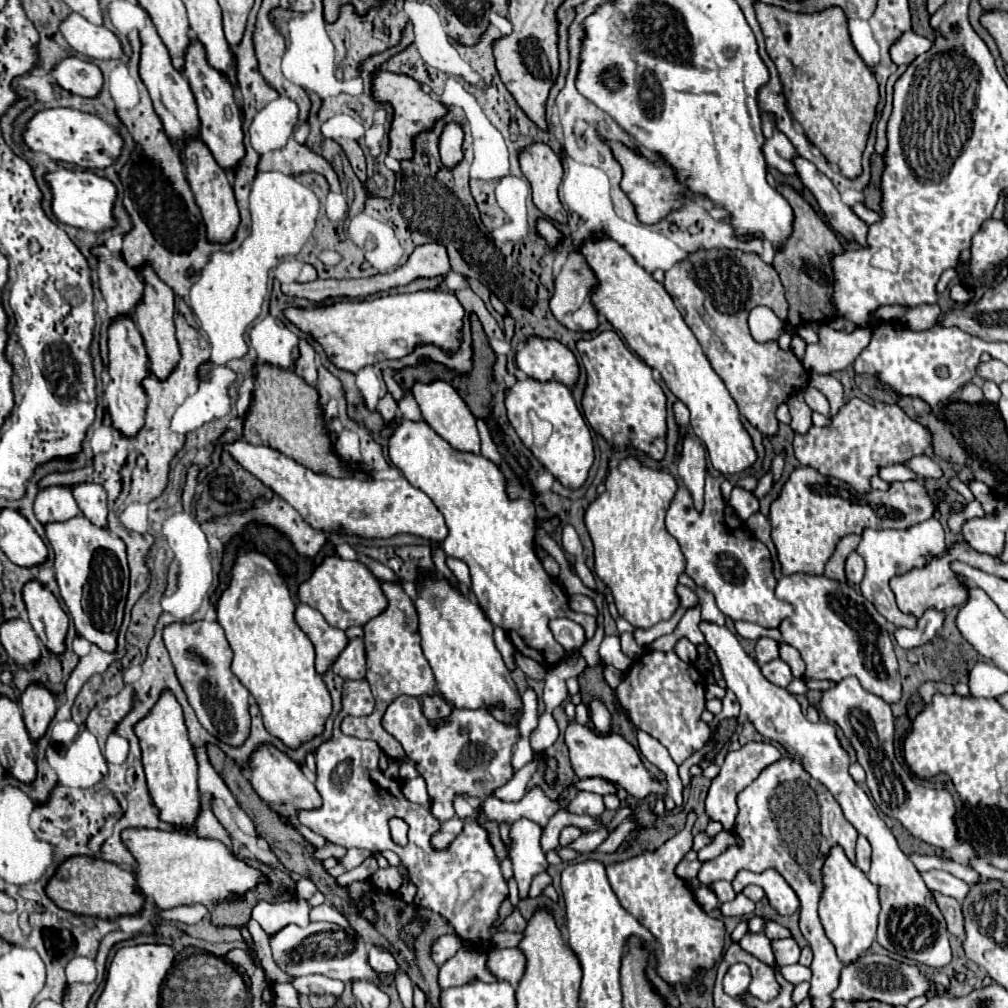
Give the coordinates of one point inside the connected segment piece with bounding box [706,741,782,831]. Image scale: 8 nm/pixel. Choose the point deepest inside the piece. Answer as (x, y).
(740, 768)

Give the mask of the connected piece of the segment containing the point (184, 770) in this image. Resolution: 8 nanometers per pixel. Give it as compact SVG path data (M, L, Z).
M164 691L152 713L136 725L136 735L142 747L142 765L148 781L148 791L154 805L160 809L160 819L176 827L194 829L194 819L200 811L198 761L188 739L182 707L170 691Z

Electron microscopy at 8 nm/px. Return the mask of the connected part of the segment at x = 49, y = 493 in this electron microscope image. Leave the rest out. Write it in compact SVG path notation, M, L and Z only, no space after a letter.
M48 487L38 493L34 501L34 515L42 525L48 525L72 519L80 515L80 509L68 487Z

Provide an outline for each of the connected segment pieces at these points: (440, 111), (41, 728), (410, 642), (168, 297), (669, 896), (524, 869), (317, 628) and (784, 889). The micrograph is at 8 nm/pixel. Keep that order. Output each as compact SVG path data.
M378 71L374 75L374 97L376 101L388 101L394 107L394 121L390 129L390 157L404 161L412 159L412 139L420 131L430 131L438 119L442 119L448 109L434 97L430 97L426 91L422 91L422 85L416 83L408 75L396 75L388 71Z
M34 683L20 697L20 709L32 741L44 737L50 721L56 715L56 701L52 693L44 685Z
M382 583L382 591L388 597L388 609L364 625L366 665L368 665L366 681L374 689L374 695L376 695L376 683L384 675L394 677L400 683L400 695L410 695L416 699L420 699L422 695L434 695L436 681L434 681L432 669L430 669L424 653L422 653L422 647L420 647L416 607L400 585Z
M150 265L140 269L140 275L144 279L144 299L140 301L140 305L136 309L134 321L136 321L136 327L142 335L142 339L144 339L152 375L158 379L166 379L174 371L176 363L180 361L178 341L174 337L174 293L166 283L162 283L156 277L156 273L152 273Z
M691 811L687 814L684 829L666 845L658 847L656 851L646 851L624 863L606 867L608 881L620 905L654 935L654 945L658 951L656 973L670 985L692 983L698 975L698 969L712 969L716 961L722 959L724 951L724 923L708 917L696 903L690 887L674 875L680 859L692 849L694 836L691 829L695 820L696 814Z
M516 821L510 827L508 853L512 861L514 879L518 883L520 899L528 897L528 889L534 875L546 871L548 867L548 861L540 847L540 837L542 837L542 827L538 823Z
M304 603L298 605L298 609L296 609L296 623L312 641L312 645L316 649L316 671L320 675L324 675L324 671L328 671L334 665L338 655L348 645L346 633L342 629L332 627L320 615L320 611L316 611Z
M766 869L764 873L756 875L756 877L748 877L752 873L748 871L740 871L738 877L746 877L746 879L736 879L734 883L734 889L736 893L740 893L746 885L758 885L764 889L770 905L780 913L780 915L792 915L798 907L800 907L800 901L796 897L796 893L792 891L792 887L786 883L786 879L774 871L774 869Z

